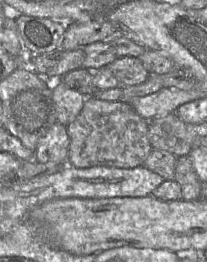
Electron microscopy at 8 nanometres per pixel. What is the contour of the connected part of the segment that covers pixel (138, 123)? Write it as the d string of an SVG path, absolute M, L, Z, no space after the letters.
M93 95L86 97L80 114L67 126L67 165L76 168L104 166L123 169L143 166L153 149L148 139L148 123L129 103L100 100Z

